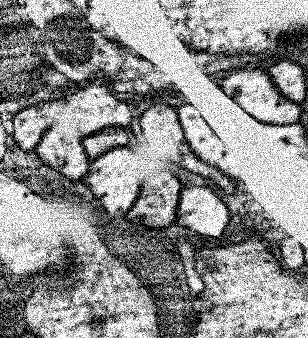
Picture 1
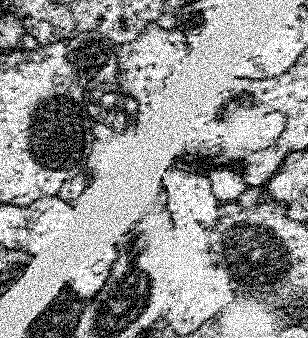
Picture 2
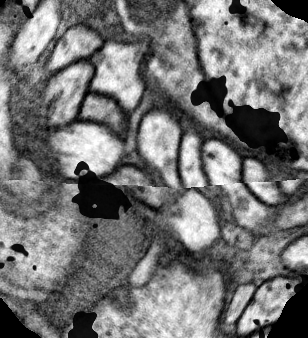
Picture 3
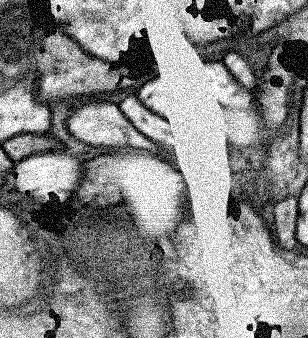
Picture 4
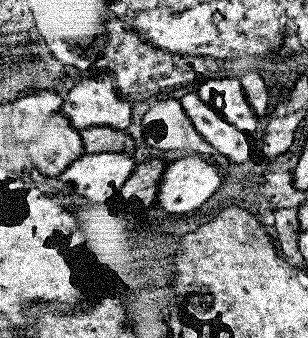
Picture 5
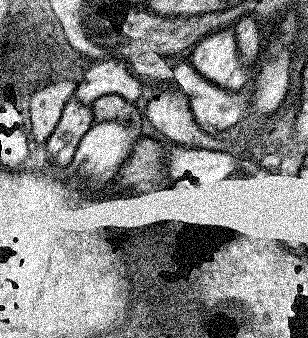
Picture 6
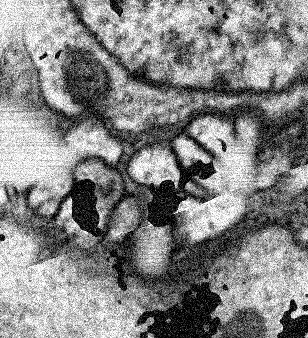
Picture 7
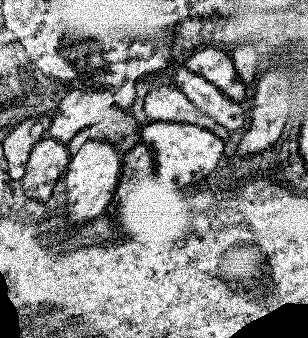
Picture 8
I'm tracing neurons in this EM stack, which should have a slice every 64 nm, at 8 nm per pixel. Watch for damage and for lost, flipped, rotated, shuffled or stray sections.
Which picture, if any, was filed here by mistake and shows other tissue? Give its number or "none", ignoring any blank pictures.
2

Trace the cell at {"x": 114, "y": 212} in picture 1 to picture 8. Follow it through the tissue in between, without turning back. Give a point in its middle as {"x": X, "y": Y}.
{"x": 93, "y": 175}

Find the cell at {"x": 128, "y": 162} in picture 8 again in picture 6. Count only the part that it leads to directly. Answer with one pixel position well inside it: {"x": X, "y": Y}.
{"x": 145, "y": 176}

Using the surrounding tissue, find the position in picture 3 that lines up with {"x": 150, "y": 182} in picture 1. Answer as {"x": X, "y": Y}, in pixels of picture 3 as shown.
{"x": 130, "y": 172}

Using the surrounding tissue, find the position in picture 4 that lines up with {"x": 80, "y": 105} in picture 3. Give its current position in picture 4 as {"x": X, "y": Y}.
{"x": 6, "y": 154}

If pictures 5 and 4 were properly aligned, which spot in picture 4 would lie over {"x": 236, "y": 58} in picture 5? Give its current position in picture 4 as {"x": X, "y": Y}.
{"x": 216, "y": 41}

